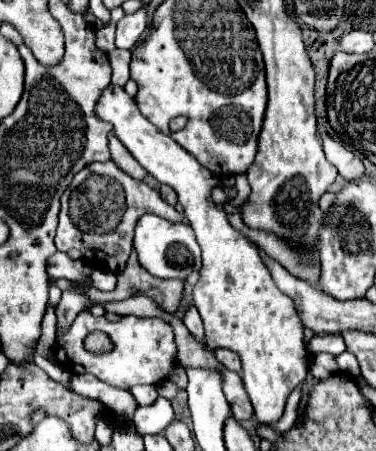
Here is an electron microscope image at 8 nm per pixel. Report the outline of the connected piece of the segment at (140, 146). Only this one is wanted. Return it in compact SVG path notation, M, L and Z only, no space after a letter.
M109 84L97 104L95 104L95 116L103 122L109 122L113 126L111 134L131 152L131 156L151 174L155 176L155 180L159 180L161 184L171 186L177 196L179 196L179 204L185 208L185 216L191 222L191 228L195 230L197 242L203 250L203 266L199 270L201 278L195 284L193 290L193 300L195 300L195 308L199 310L203 324L205 324L205 340L207 346L211 350L217 348L229 348L233 352L237 352L241 356L243 362L243 384L245 390L251 398L253 404L253 412L255 418L261 424L275 424L281 420L283 410L285 410L285 402L289 398L289 394L305 380L307 376L307 362L309 362L309 354L305 350L305 340L303 340L303 326L301 320L291 304L291 298L287 298L283 292L279 292L279 288L273 284L269 270L265 268L265 264L259 258L257 248L237 230L233 230L227 222L227 214L219 212L213 198L211 198L211 190L219 184L219 178L213 176L213 172L209 172L207 168L203 168L195 158L189 156L189 152L185 152L185 148L181 148L179 144L175 144L175 140L171 140L171 136L163 134L157 126L153 126L151 122L145 120L145 116L139 112L137 102L133 96L129 96L121 86Z

